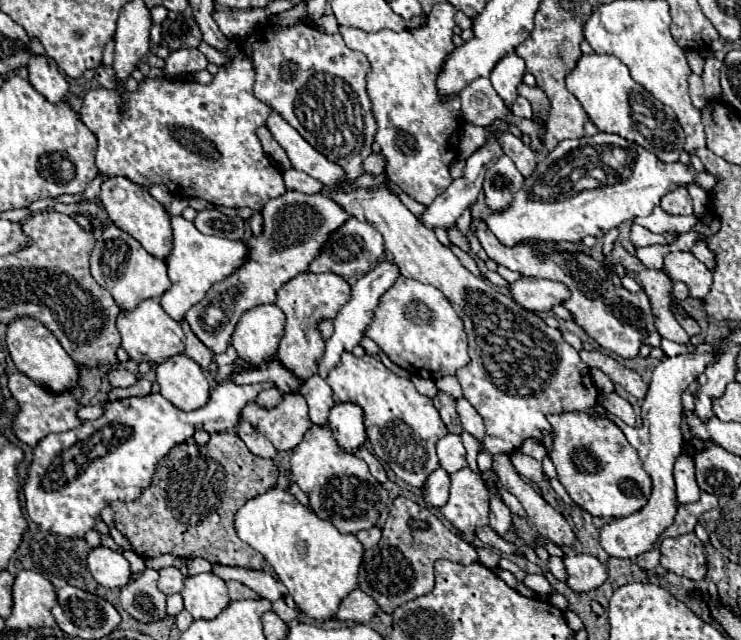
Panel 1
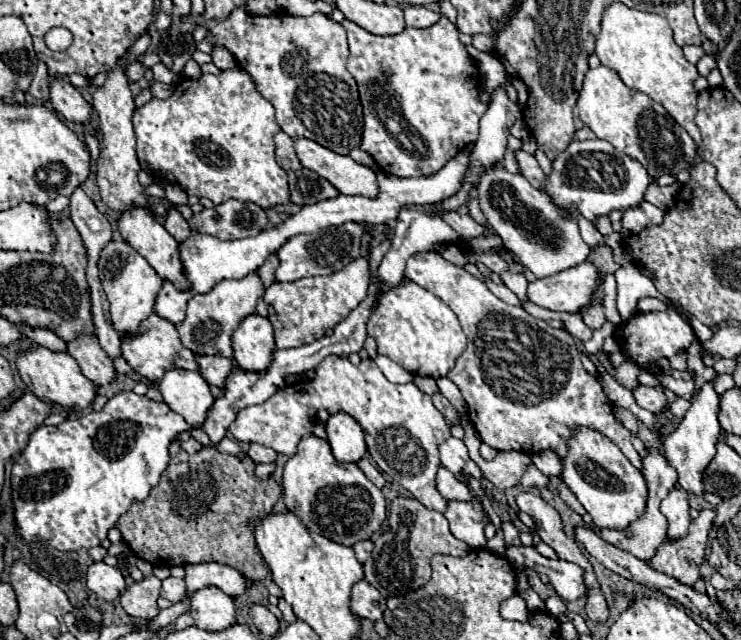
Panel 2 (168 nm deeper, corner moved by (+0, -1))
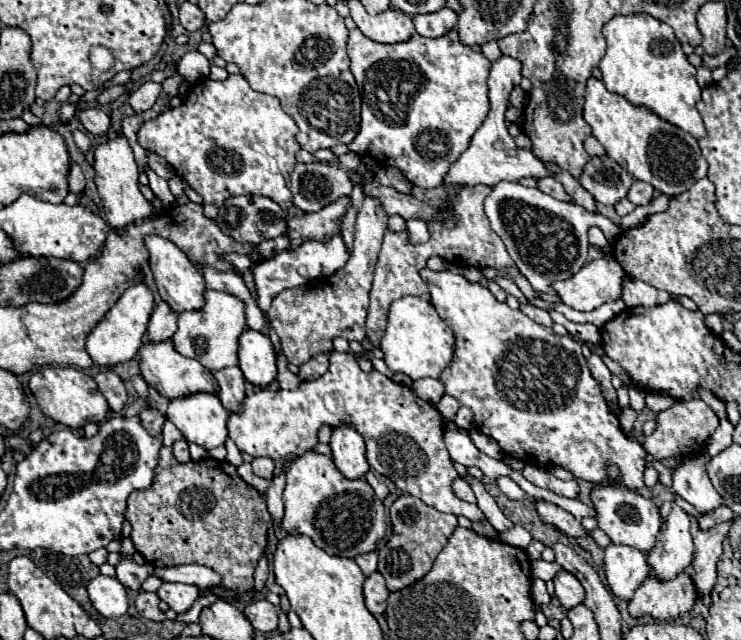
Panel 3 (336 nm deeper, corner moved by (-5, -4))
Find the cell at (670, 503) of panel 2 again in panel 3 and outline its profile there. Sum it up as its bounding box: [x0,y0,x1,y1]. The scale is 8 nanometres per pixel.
[647,502,693,582]

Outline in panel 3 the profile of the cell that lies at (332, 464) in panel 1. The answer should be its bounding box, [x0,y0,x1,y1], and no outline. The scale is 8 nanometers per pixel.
[281,450,385,558]

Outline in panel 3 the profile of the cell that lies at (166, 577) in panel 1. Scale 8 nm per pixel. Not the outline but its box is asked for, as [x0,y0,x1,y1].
[157,584,199,614]

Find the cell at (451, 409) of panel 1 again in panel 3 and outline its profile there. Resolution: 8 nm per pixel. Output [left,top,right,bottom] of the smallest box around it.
[437,394,459,420]

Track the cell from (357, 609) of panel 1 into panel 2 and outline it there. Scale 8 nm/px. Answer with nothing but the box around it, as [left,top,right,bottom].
[350,581,386,621]

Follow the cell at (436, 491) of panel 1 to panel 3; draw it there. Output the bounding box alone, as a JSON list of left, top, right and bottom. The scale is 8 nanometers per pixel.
[453,478,477,502]

